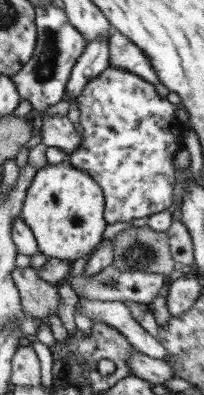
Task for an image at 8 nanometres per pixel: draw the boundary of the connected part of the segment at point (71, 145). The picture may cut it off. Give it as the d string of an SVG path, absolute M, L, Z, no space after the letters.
M44 115L40 131L41 141L47 147L59 147L69 154L82 147L83 134L73 127L73 123L66 116Z

